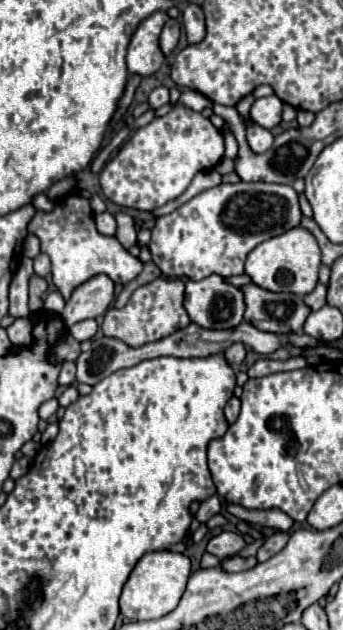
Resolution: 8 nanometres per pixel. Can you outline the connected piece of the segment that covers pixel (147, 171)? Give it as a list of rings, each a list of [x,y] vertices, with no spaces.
[[[175,107],[167,115],[155,117],[149,125],[137,129],[117,157],[103,167],[99,183],[109,201],[121,207],[153,211],[155,207],[177,199],[199,171],[215,167],[221,157],[223,131],[201,113],[187,107]]]

